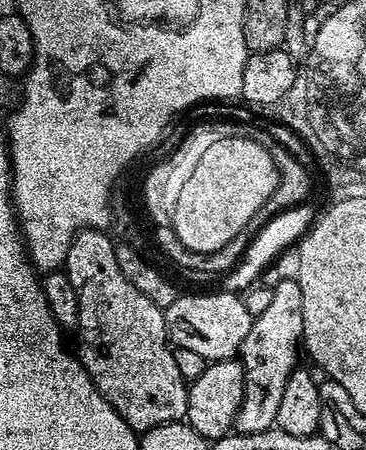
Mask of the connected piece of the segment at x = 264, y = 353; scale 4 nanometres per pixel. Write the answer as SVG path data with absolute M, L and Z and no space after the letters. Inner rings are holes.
M298 280L283 281L272 288L270 306L251 322L251 330L241 350L244 362L256 365L255 373L261 380L255 385L255 401L259 405L279 405L283 389L297 367L295 356L301 353L303 337L303 292Z

